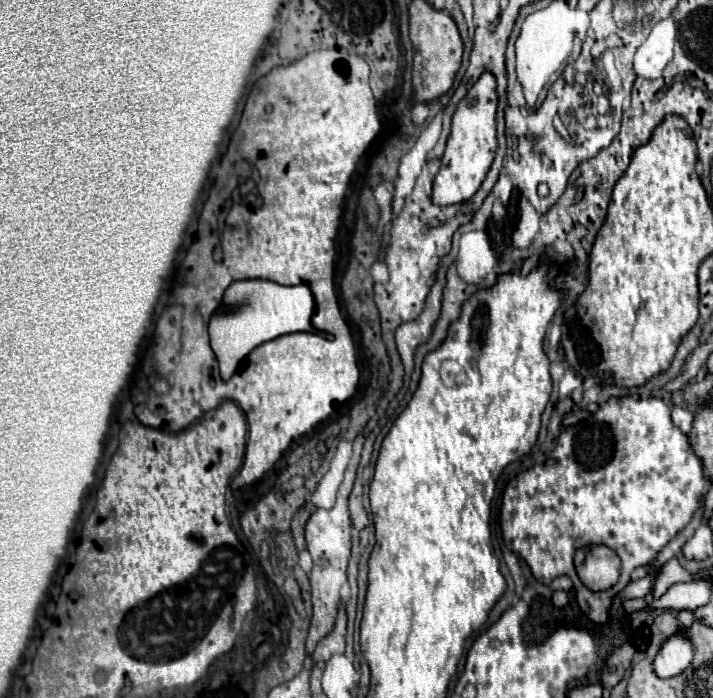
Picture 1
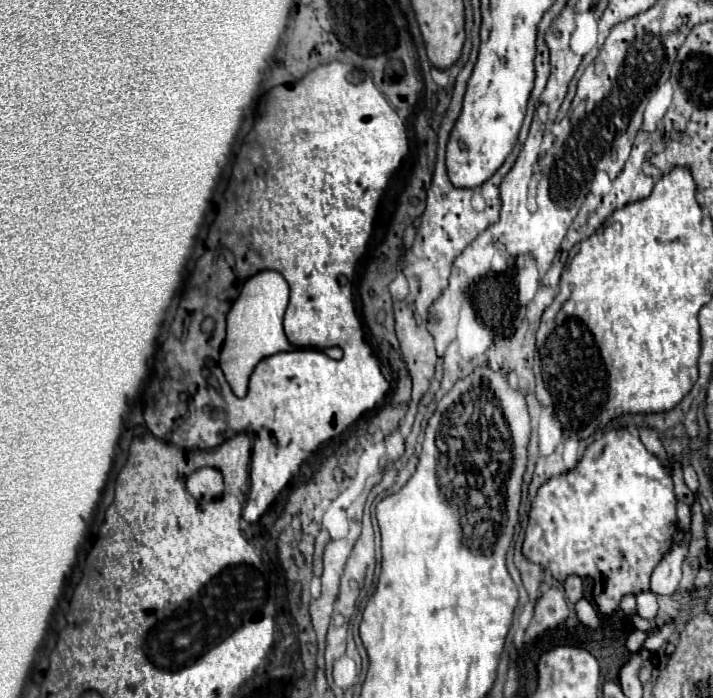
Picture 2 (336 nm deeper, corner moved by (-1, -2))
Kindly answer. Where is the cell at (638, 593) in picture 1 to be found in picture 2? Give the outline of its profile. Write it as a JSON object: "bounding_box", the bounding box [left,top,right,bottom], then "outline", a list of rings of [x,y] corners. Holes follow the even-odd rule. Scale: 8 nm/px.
{"bounding_box":[636,592,658,620],"outline":[[[640,592],[636,596],[638,600],[638,616],[646,618],[646,620],[654,620],[656,612],[658,612],[658,602],[656,602],[656,594],[654,592]]]}

